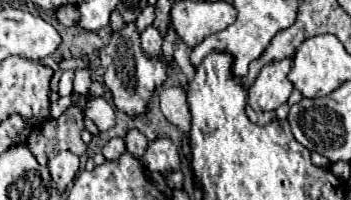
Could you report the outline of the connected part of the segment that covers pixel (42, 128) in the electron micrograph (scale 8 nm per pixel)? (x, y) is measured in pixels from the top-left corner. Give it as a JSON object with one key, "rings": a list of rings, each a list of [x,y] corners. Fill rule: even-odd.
{"rings":[[[71,105],[57,120],[45,119],[35,125],[27,137],[27,149],[35,155],[39,165],[47,165],[49,155],[57,155],[63,149],[71,149],[75,155],[83,155],[87,145],[81,139],[81,131],[85,129],[81,107]]]}

